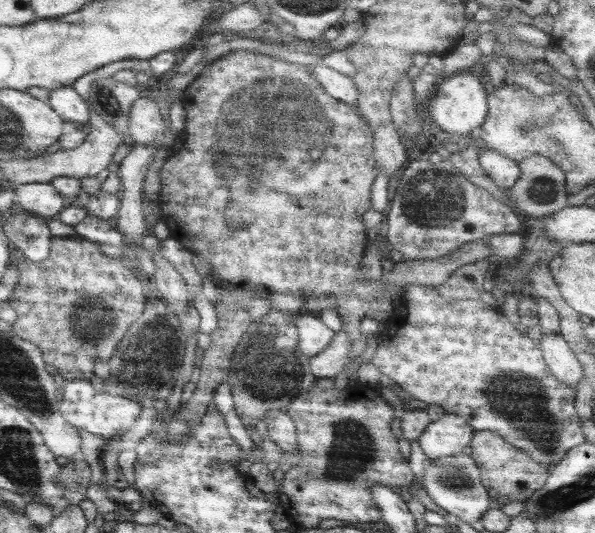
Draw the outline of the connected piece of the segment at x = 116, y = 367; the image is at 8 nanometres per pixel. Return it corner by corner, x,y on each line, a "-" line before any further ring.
138,275
139,278
145,280
145,292
147,299
143,313
136,319
136,322
130,326
130,330
126,332
124,340
120,340
118,348
115,348
114,356
110,358
110,378
104,382
104,392
108,394
118,394
118,396
128,396
136,402
142,404
150,404
150,400
160,400
167,398
170,394
170,386
174,387
178,380
178,370
182,365
184,358
186,334
181,329
180,317
177,317
155,294
151,289
151,284
147,278

